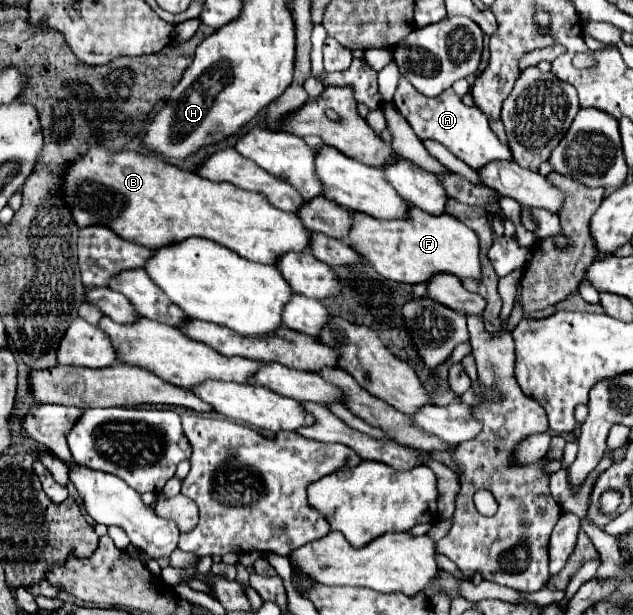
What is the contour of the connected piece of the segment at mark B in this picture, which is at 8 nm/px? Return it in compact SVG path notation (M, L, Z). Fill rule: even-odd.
M91 147L87 155L77 157L67 167L63 185L67 185L67 205L79 229L89 225L103 225L113 229L119 237L145 245L149 249L173 245L189 237L203 237L227 249L233 249L237 255L249 261L275 265L281 255L289 251L307 249L311 239L311 233L305 229L305 225L295 213L285 213L273 207L265 199L265 195L257 191L245 191L245 189L233 187L231 183L213 183L209 179L203 179L197 173L189 173L175 165L163 163L155 155L143 155L135 151L113 153L103 147Z

